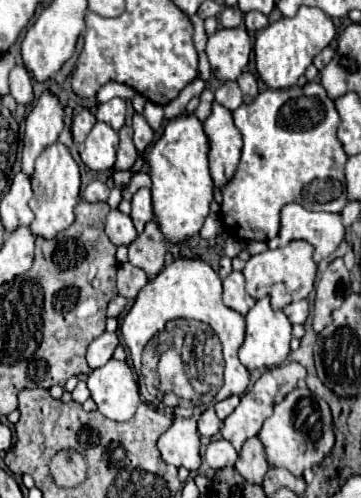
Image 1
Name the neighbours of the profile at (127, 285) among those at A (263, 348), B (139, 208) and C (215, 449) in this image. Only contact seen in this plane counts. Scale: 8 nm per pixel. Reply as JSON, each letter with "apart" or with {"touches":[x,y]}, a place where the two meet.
{"A":"apart","B":"apart","C":"apart"}

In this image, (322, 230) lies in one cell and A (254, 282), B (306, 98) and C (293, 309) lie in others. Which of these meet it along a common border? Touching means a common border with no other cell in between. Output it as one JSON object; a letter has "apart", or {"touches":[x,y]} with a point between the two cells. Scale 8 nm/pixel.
{"A":{"touches":[298,239]},"B":{"touches":[302,207]},"C":"apart"}

